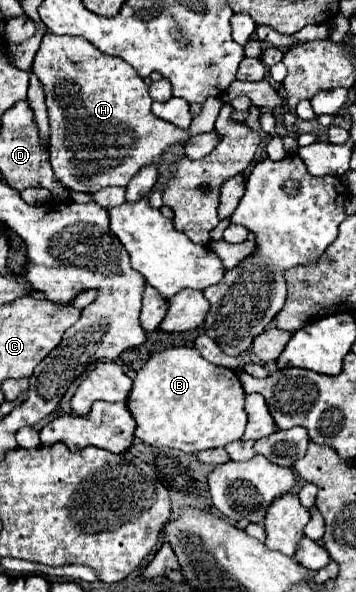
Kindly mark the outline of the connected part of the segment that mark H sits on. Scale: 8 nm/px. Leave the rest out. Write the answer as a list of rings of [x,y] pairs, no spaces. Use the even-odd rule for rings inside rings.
[[[47,33],[31,71],[45,89],[51,125],[51,169],[55,179],[65,185],[65,189],[71,187],[71,191],[97,193],[109,185],[125,187],[141,167],[157,163],[169,145],[189,135],[212,131],[219,109],[223,107],[219,97],[209,97],[209,105],[201,107],[191,127],[187,131],[177,129],[151,113],[153,99],[147,93],[147,83],[129,63],[101,53],[81,37]]]

